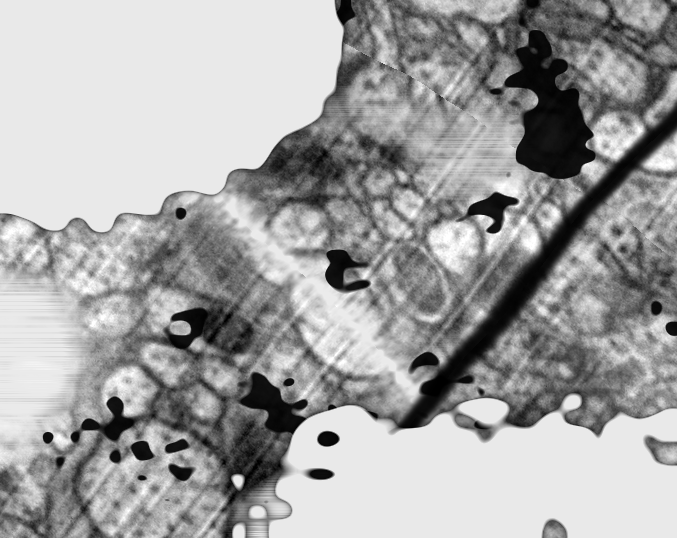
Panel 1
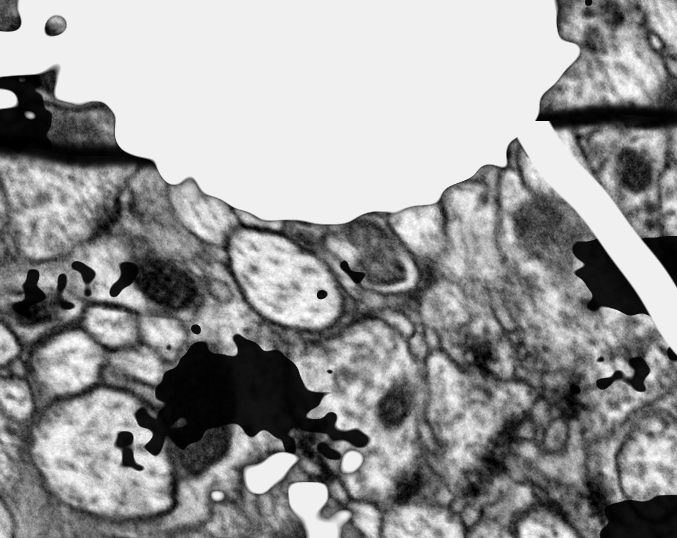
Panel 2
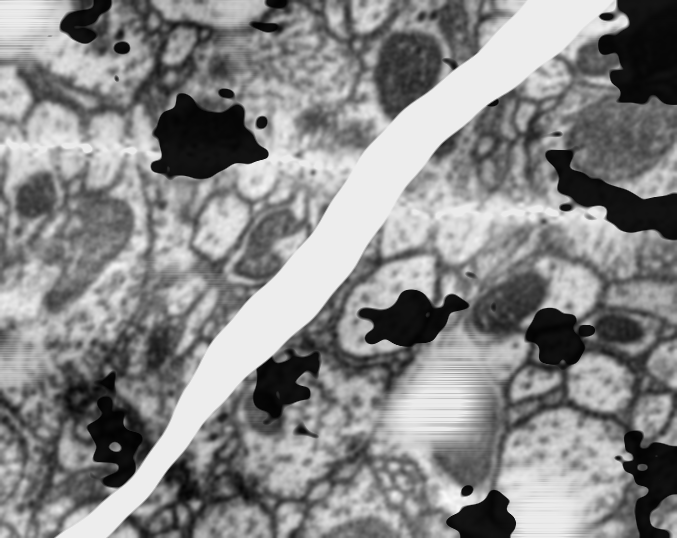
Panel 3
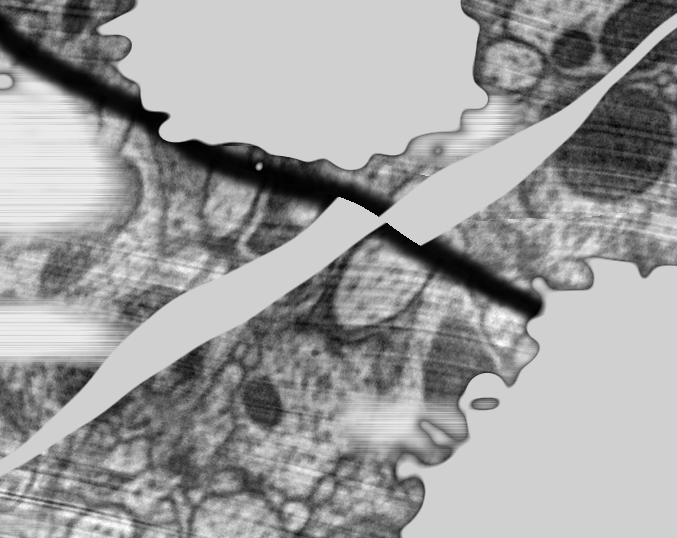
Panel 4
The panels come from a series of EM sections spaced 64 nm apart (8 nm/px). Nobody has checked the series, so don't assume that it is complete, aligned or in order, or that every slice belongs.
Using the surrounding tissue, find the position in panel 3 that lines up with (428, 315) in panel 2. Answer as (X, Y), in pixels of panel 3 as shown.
(212, 308)

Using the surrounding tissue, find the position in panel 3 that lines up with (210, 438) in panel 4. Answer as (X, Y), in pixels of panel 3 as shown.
(209, 444)

